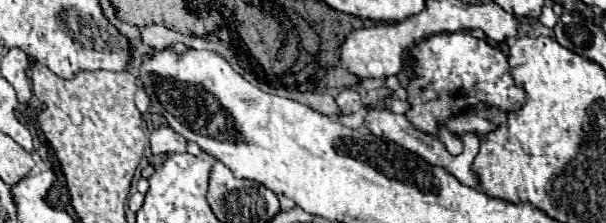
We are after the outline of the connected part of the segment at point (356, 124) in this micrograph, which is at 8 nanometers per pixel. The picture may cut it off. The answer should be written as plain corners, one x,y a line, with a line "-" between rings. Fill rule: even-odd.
363,106
358,112
352,115
346,116
346,115
339,114
337,116
337,121
346,127
358,130
363,126
366,112
367,110

